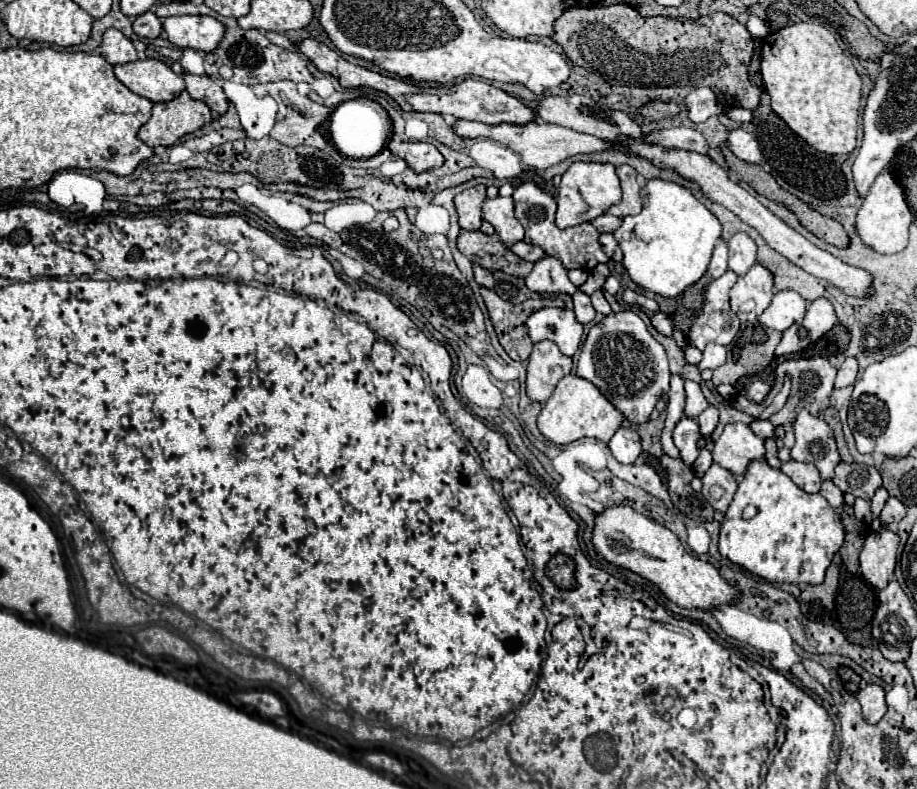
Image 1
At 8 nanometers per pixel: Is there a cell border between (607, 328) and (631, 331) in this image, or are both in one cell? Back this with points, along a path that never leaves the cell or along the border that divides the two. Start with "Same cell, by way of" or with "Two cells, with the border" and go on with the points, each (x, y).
Same cell, by way of (613, 327)

